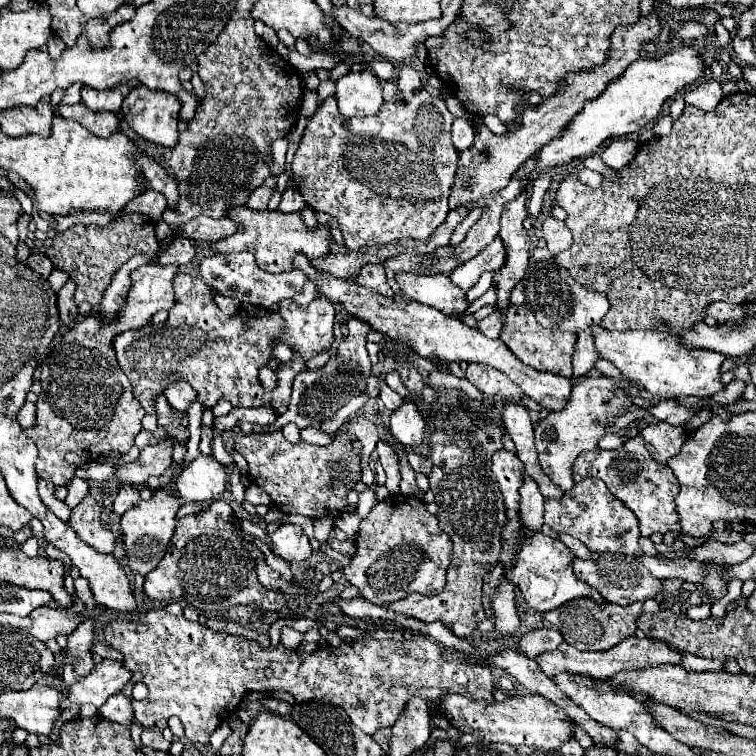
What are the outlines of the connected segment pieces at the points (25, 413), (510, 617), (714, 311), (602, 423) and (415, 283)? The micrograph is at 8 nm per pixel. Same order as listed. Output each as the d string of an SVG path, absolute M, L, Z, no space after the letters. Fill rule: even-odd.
M25 402L23 408L19 410L19 424L21 428L29 428L35 424L35 404Z
M505 578L501 582L499 592L493 594L491 600L487 596L483 596L485 612L487 614L491 614L491 610L495 612L495 630L499 636L509 636L509 634L517 632L517 628L519 628L519 618L517 618L513 598L515 598L513 596L513 584L509 584Z
M713 302L703 312L703 316L711 316L719 324L727 324L727 320L737 320L743 314L745 314L743 306L735 306L735 304L727 304L727 302Z
M607 376L597 378L583 378L579 384L573 386L569 408L563 408L561 412L551 412L545 420L541 420L535 428L535 446L539 452L539 462L543 472L561 486L563 492L567 492L573 486L571 478L571 466L575 458L585 450L597 450L599 440L611 426L611 416L623 416L633 408L633 402L625 388L617 384L617 380Z
M399 272L395 276L395 282L407 298L433 306L449 316L457 316L467 310L465 294L459 286L451 282L449 276L423 276L413 272Z

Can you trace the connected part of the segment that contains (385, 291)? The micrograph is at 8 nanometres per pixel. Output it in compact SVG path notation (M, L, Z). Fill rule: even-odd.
M365 264L365 266L361 268L361 272L359 272L357 282L359 282L361 286L371 288L373 292L377 292L377 294L381 294L381 296L387 296L387 298L393 296L393 290L391 290L391 286L387 284L385 270L383 270L381 264Z

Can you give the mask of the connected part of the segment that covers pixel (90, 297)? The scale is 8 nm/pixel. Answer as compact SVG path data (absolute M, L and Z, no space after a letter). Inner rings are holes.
M127 214L117 216L107 226L83 226L75 224L63 232L57 232L53 238L53 246L47 248L47 256L53 260L53 266L57 270L69 272L69 276L77 282L75 300L77 302L91 302L99 304L103 298L103 292L111 284L113 274L135 254L153 254L157 252L157 238L155 238L155 222L149 216L143 214Z

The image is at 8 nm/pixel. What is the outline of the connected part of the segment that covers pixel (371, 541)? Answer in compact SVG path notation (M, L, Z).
M405 494L391 496L373 506L367 518L361 520L355 546L357 546L357 552L351 558L349 566L345 566L343 574L353 586L361 590L363 598L375 604L391 604L395 600L409 596L411 592L419 592L425 596L433 596L441 592L441 588L445 586L445 570L451 564L451 556L453 556L453 542L439 526L437 516L431 516L427 512L423 500L415 496L405 496Z

